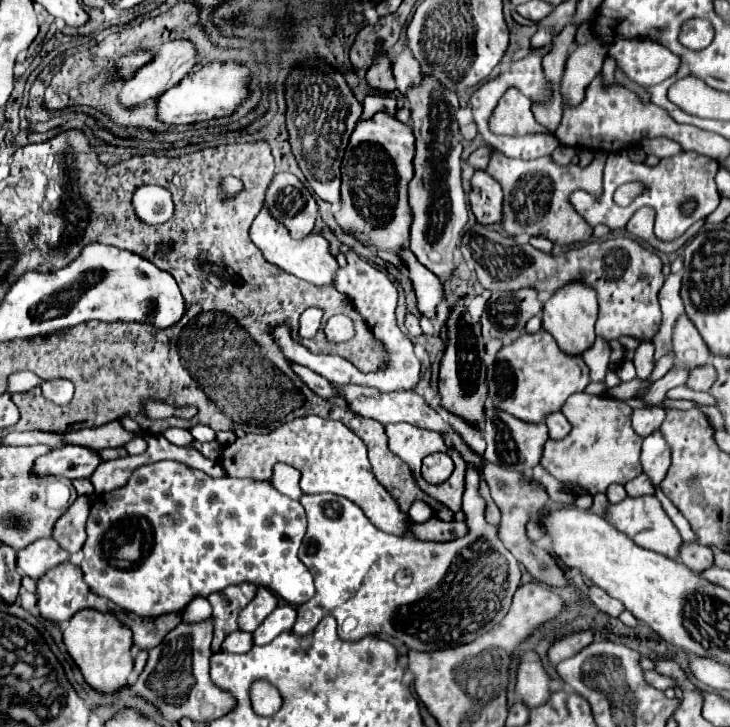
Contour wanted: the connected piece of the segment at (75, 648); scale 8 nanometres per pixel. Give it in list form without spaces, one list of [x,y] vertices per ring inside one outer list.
[[[92,608],[76,612],[64,630],[64,644],[90,686],[106,694],[126,686],[128,674],[134,668],[132,630],[128,630],[128,626],[120,622],[112,612],[98,612]]]

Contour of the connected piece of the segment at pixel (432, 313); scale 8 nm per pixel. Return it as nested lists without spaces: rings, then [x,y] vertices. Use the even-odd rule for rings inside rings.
[[[400,248],[398,256],[406,270],[410,272],[416,296],[418,296],[418,308],[428,318],[436,318],[436,308],[442,302],[442,284],[436,274],[432,274],[428,268],[424,268],[416,256],[412,256],[410,248]]]

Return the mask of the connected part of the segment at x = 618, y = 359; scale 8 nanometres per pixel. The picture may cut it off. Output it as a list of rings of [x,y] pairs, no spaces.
[[[618,340],[610,342],[610,346],[612,346],[612,356],[610,356],[610,368],[618,368],[618,366],[622,364],[622,358],[624,358],[624,348],[622,348],[622,344],[620,344]]]

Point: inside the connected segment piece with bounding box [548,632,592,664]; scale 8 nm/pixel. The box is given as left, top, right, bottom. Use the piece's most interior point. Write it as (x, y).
(569, 645)

